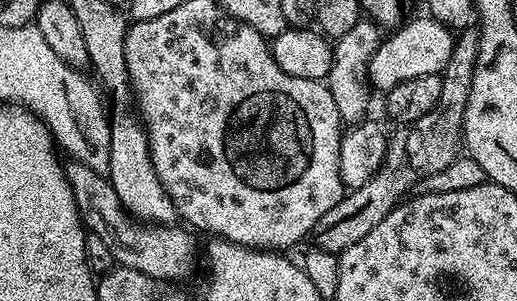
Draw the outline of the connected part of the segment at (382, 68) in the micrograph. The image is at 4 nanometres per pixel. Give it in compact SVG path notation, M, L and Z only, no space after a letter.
M424 18L413 19L410 23L402 22L396 29L390 30L382 38L379 49L375 49L375 57L371 59L369 66L369 81L376 90L378 87L378 92L390 91L392 87L411 77L440 75L445 70L455 42L454 32L437 19Z

